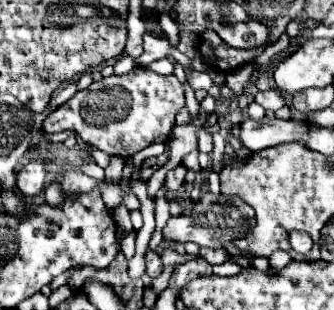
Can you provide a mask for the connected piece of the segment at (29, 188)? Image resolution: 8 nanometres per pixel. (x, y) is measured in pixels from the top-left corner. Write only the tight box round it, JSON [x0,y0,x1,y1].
[16,159,46,197]

